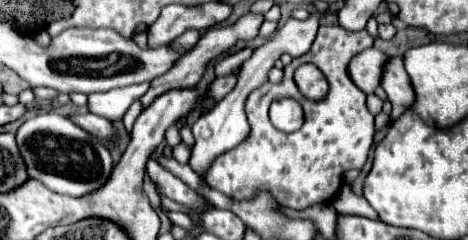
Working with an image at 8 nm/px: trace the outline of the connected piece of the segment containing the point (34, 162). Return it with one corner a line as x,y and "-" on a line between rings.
56,113
36,115
24,121
16,131
16,145
26,163
28,175
62,195
82,197
86,193
92,193
94,189
98,189
98,185
102,185
102,181
106,181
112,169
108,147
74,125
68,117

